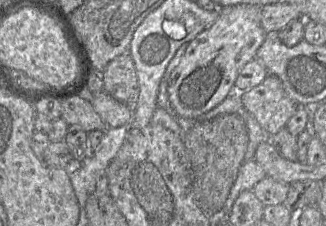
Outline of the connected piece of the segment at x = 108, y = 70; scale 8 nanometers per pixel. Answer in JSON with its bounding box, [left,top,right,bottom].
[102,52,139,112]

